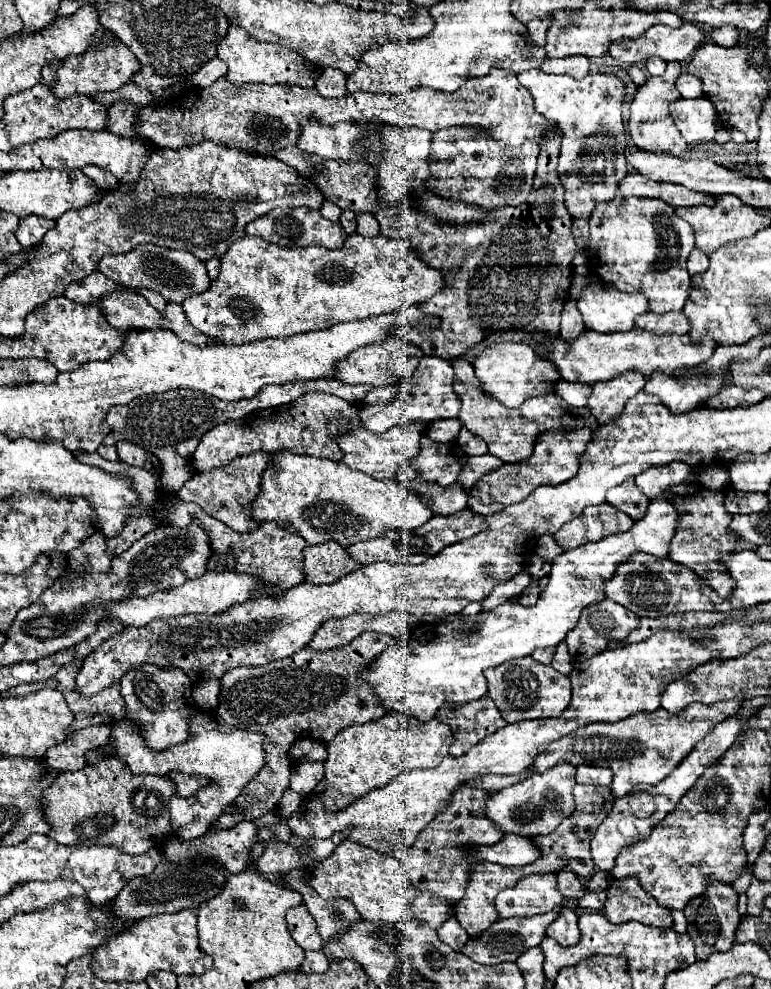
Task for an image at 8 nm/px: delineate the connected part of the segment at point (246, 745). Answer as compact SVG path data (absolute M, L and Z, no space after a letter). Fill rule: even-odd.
M199 712L191 720L191 736L187 742L177 744L163 752L153 752L147 748L145 740L141 738L139 728L135 728L133 722L121 720L113 724L111 740L107 746L117 748L117 756L129 764L133 774L157 774L167 776L171 770L183 772L183 774L203 774L211 778L211 784L199 790L191 798L173 796L169 804L171 812L171 826L173 832L185 840L193 840L203 836L209 826L221 816L221 810L227 804L233 804L235 798L243 792L245 784L253 780L253 776L261 770L265 764L265 752L263 752L263 734L247 732L235 726L225 724L215 712Z

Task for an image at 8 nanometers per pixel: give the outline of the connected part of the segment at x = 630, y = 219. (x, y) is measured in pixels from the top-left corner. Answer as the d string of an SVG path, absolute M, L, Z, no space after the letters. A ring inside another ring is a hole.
M617 196L609 202L597 204L591 220L589 238L589 264L595 276L613 284L621 292L643 292L649 298L649 312L675 312L683 310L691 292L691 276L687 272L687 258L695 248L695 236L685 220L675 216L675 208L663 200L653 198L623 198Z

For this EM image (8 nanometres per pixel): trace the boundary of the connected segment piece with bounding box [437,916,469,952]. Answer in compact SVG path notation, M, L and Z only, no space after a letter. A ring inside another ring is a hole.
M451 916L439 930L437 930L439 938L451 946L455 952L461 952L461 948L465 946L465 940L469 940L469 936L465 934L465 930L461 928L461 924L457 922L455 916Z

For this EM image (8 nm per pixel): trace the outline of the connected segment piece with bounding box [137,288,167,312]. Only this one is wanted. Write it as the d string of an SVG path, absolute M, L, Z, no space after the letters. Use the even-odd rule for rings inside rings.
M141 288L141 290L137 290L139 294L143 294L145 298L147 298L147 302L155 308L155 310L159 310L159 312L165 312L165 306L167 306L167 300L159 294L159 292L153 292L153 290L149 290L149 288Z

